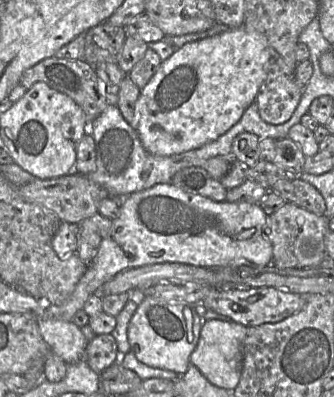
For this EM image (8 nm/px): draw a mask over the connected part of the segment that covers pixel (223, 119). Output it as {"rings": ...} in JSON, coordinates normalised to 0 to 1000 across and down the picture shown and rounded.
{"rings":[[[728,63],[635,93],[569,106],[482,156],[470,181],[419,227],[404,264],[407,332],[431,375],[461,393],[515,393],[632,360],[674,338],[766,249],[796,196],[808,149],[796,93]]]}

